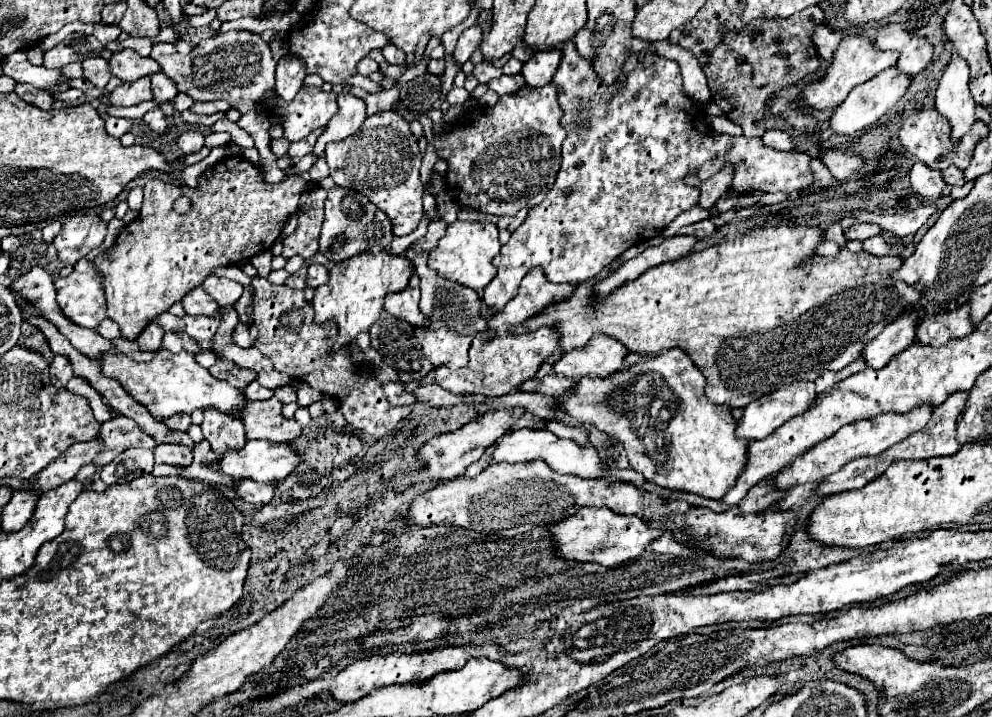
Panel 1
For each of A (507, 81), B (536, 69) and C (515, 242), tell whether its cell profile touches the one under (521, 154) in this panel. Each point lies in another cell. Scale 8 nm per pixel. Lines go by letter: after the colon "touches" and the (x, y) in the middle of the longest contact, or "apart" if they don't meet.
A: touches (514, 93)
B: touches (540, 87)
C: touches (560, 145)

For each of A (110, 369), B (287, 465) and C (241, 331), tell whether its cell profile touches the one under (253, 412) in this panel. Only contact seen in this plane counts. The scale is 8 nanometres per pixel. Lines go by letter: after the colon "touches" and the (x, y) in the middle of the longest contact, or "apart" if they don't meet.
A: touches (243, 410)
B: touches (269, 440)
C: apart

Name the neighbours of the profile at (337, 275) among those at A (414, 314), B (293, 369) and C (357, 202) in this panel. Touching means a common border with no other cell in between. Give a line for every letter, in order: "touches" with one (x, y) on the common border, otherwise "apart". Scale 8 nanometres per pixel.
A: touches (396, 291)
B: touches (331, 323)
C: touches (360, 253)

